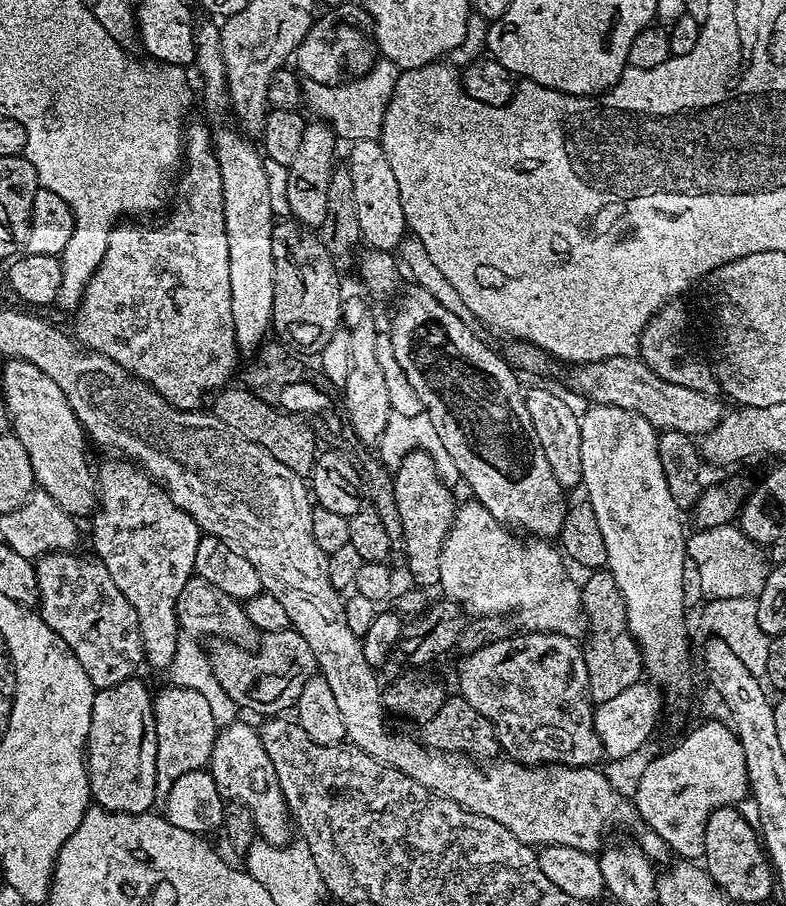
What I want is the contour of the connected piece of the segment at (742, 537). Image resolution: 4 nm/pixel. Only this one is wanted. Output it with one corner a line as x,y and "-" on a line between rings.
734,524
699,529
694,535
691,533
686,540
686,556
697,565
702,590
709,599
755,598
759,596
770,571
765,551

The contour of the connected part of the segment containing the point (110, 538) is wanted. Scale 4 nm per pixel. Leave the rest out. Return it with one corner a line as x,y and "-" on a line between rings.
116,458
108,459
112,460
106,461
101,468
100,465
98,468
98,507
90,520
93,548
91,551
95,559
102,561
106,570
110,570
110,578
114,578
114,586
122,590
126,602
130,602
134,614
138,616
145,661
160,670
166,670
171,659
174,658
178,637
176,622
178,594
182,594
186,582
195,573
194,554
198,554
198,542
202,533
194,518
190,518
190,514
179,508
143,467
132,462
121,462

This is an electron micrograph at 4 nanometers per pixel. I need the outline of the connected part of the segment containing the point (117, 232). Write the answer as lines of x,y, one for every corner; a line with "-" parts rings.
200,124
194,125
189,132
187,129
182,156
186,164
188,160
188,169
179,173
180,181
178,176
174,184
176,209
161,228
117,223
108,239
106,254
90,278
80,305
74,310
70,332
81,348
100,352
118,362
122,370
150,385
175,408
196,410
201,407
200,399
207,392
215,393
231,381
228,379
236,368
238,349
231,313
230,249
224,217
224,190
213,133
208,133

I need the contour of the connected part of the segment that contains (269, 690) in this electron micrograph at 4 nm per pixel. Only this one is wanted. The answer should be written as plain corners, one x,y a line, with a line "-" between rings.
291,627
281,632
265,632
259,637
258,650
252,655
252,704
247,711
261,712
261,717
276,718
287,710
295,709
296,700
302,694
302,686
317,675
314,650
306,643
306,638

